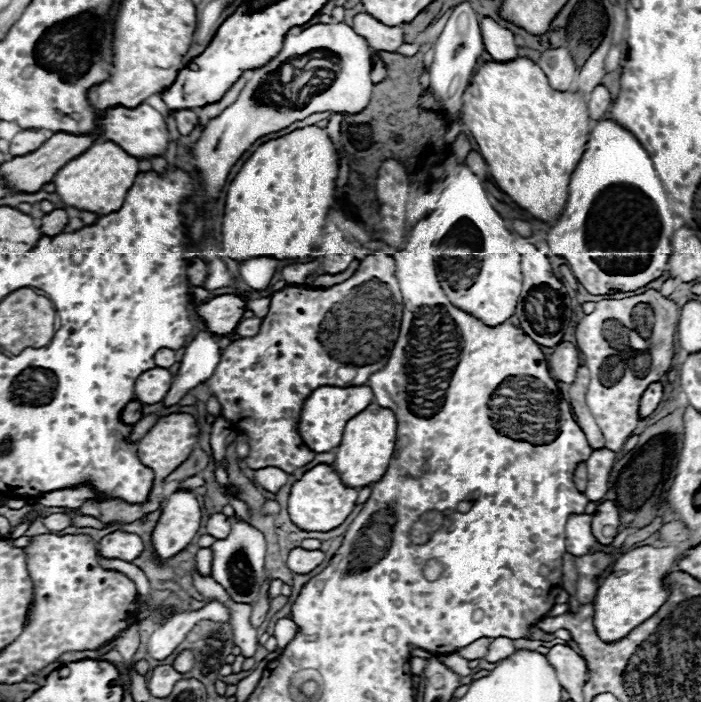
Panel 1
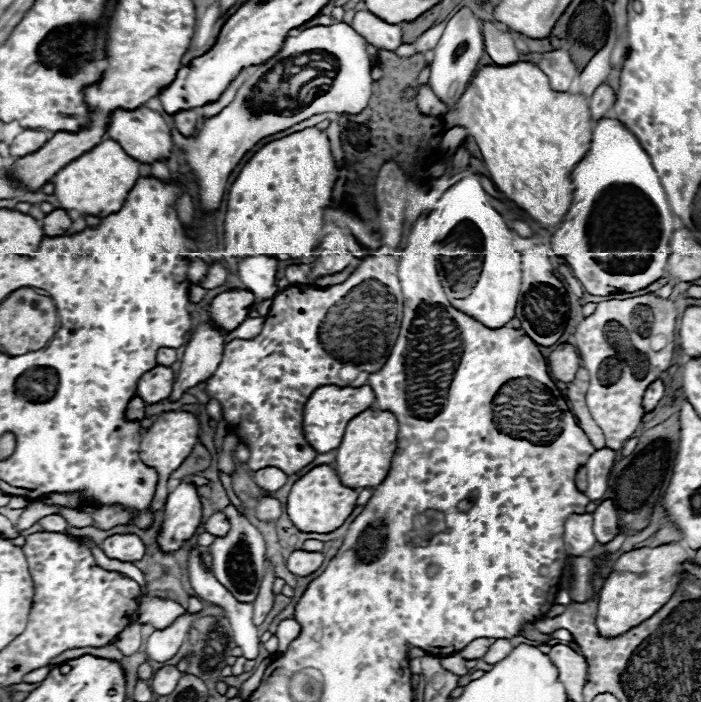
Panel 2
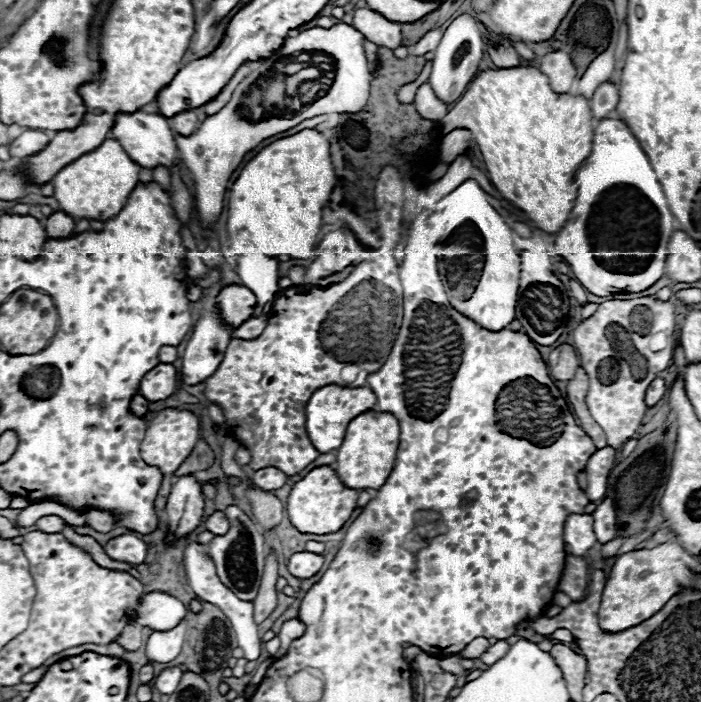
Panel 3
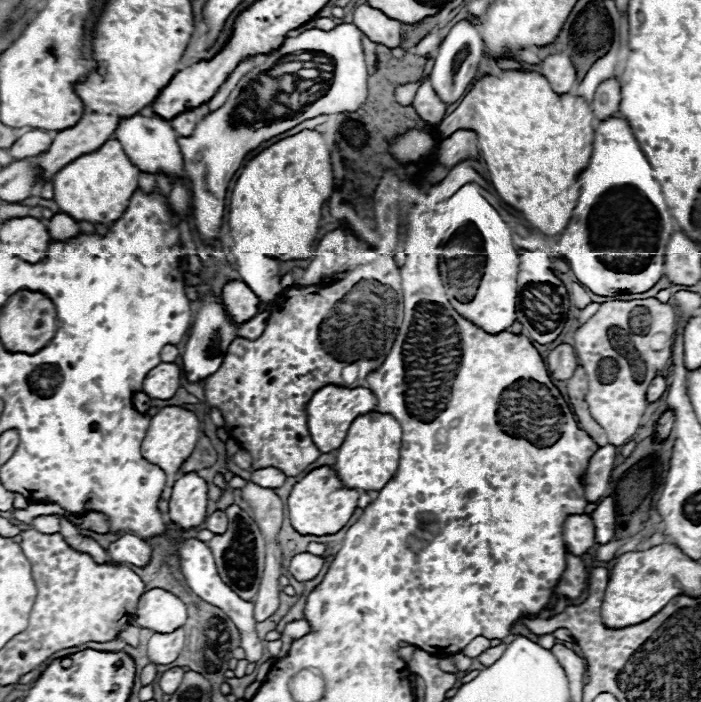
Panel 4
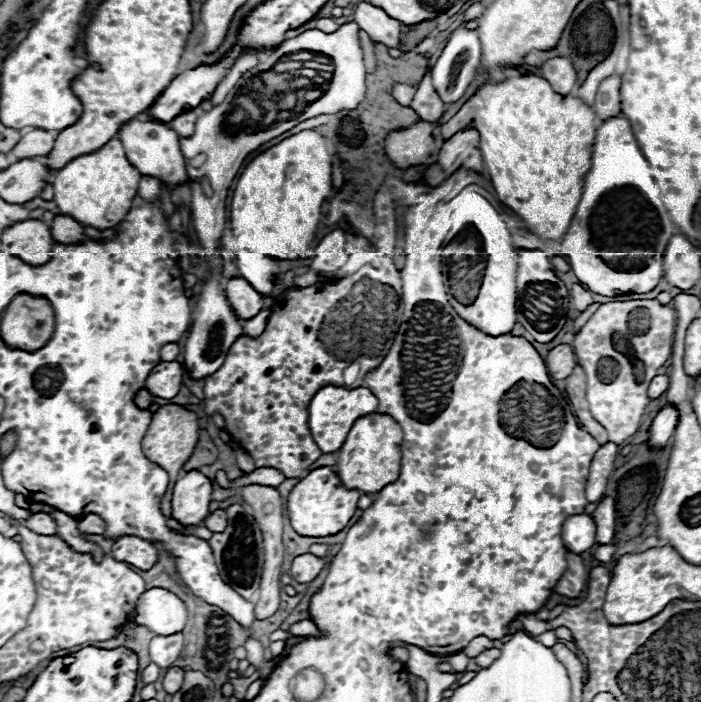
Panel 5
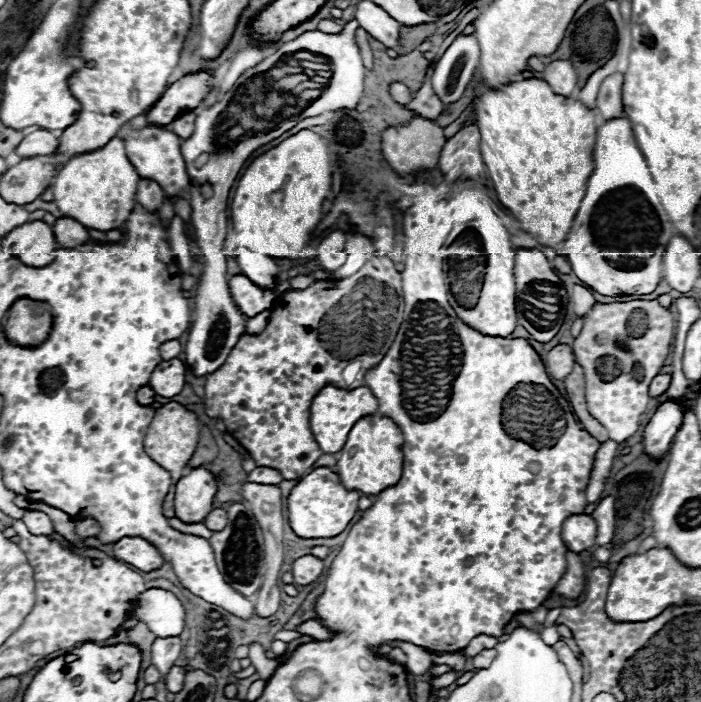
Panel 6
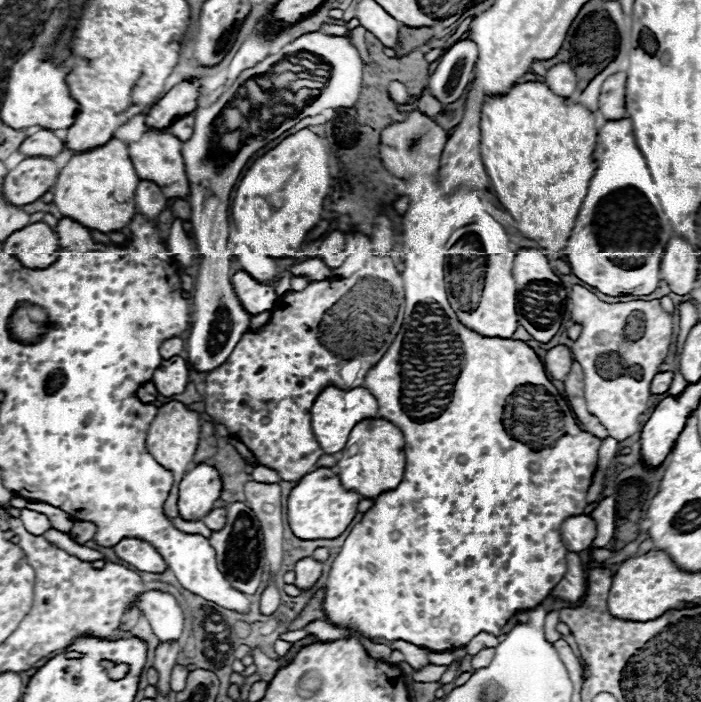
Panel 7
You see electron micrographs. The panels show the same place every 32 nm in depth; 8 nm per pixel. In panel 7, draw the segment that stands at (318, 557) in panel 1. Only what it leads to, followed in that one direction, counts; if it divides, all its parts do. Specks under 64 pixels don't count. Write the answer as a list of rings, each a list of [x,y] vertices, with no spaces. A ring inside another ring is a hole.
[[[304,558],[304,560],[296,562],[294,572],[296,572],[294,584],[300,590],[310,590],[318,582],[318,578],[322,576],[322,562],[318,562],[314,558]]]

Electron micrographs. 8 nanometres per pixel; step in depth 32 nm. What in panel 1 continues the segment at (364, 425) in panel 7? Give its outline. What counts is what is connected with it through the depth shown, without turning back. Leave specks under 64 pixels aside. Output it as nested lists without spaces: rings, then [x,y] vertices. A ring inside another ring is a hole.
[[[372,402],[364,412],[348,420],[342,434],[342,442],[336,448],[336,460],[332,464],[340,480],[350,488],[364,488],[368,484],[378,482],[388,470],[390,458],[394,454],[396,430],[398,430],[398,422],[394,412],[388,408],[380,408],[376,402]]]

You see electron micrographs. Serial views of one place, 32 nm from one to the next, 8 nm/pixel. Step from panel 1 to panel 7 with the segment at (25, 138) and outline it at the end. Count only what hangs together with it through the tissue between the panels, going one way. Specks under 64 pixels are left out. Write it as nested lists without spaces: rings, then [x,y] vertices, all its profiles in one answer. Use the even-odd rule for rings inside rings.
[[[40,130],[32,136],[28,136],[22,146],[20,152],[26,156],[48,156],[48,158],[56,158],[64,152],[64,140],[60,140],[52,130]]]

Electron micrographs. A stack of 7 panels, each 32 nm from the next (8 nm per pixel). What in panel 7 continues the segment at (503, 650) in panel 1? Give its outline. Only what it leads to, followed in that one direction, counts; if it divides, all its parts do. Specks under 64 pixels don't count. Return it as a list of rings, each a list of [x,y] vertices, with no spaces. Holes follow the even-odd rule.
[[[484,648],[482,652],[478,652],[476,656],[472,656],[472,668],[474,670],[480,670],[480,668],[486,668],[494,658],[494,648]]]

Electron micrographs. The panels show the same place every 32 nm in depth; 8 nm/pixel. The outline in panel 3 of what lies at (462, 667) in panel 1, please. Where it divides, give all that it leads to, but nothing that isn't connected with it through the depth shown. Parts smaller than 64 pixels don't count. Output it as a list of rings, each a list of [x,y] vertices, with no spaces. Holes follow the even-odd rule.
[[[448,656],[448,658],[440,658],[440,668],[444,668],[446,672],[452,672],[452,674],[464,674],[466,670],[460,668],[460,660],[456,656]]]

